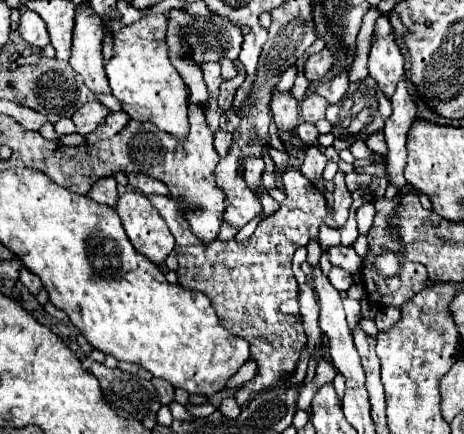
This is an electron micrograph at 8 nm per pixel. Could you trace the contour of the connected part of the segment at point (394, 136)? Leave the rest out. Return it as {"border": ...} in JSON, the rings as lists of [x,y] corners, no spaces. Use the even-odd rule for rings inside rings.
{"border":[[[404,79],[396,87],[396,93],[392,97],[392,115],[388,117],[384,127],[384,137],[388,145],[386,169],[390,175],[390,183],[394,183],[398,189],[406,185],[402,171],[406,165],[406,137],[414,121],[414,115],[416,115],[416,103],[410,95],[410,83],[406,83]]]}

